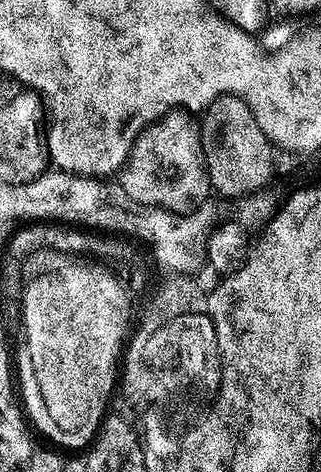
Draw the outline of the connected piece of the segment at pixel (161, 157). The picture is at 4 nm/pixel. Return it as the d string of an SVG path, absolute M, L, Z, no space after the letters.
M176 107L165 112L159 119L145 124L137 132L122 166L122 182L131 196L148 204L188 207L199 202L198 199L204 192L209 192L208 173L204 170L204 156L200 150L200 130L192 117L191 112Z

